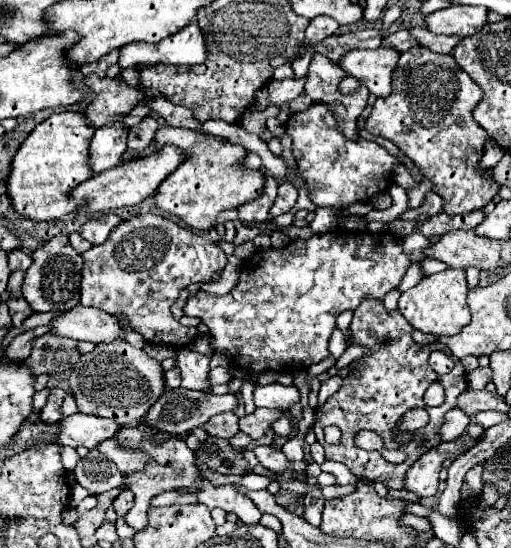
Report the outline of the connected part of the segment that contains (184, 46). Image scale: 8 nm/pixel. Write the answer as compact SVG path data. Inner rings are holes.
M191 23L177 31L175 35L163 39L163 43L131 43L129 47L121 49L119 65L121 67L135 67L139 63L145 65L195 65L203 63L207 57L205 37L197 23Z

